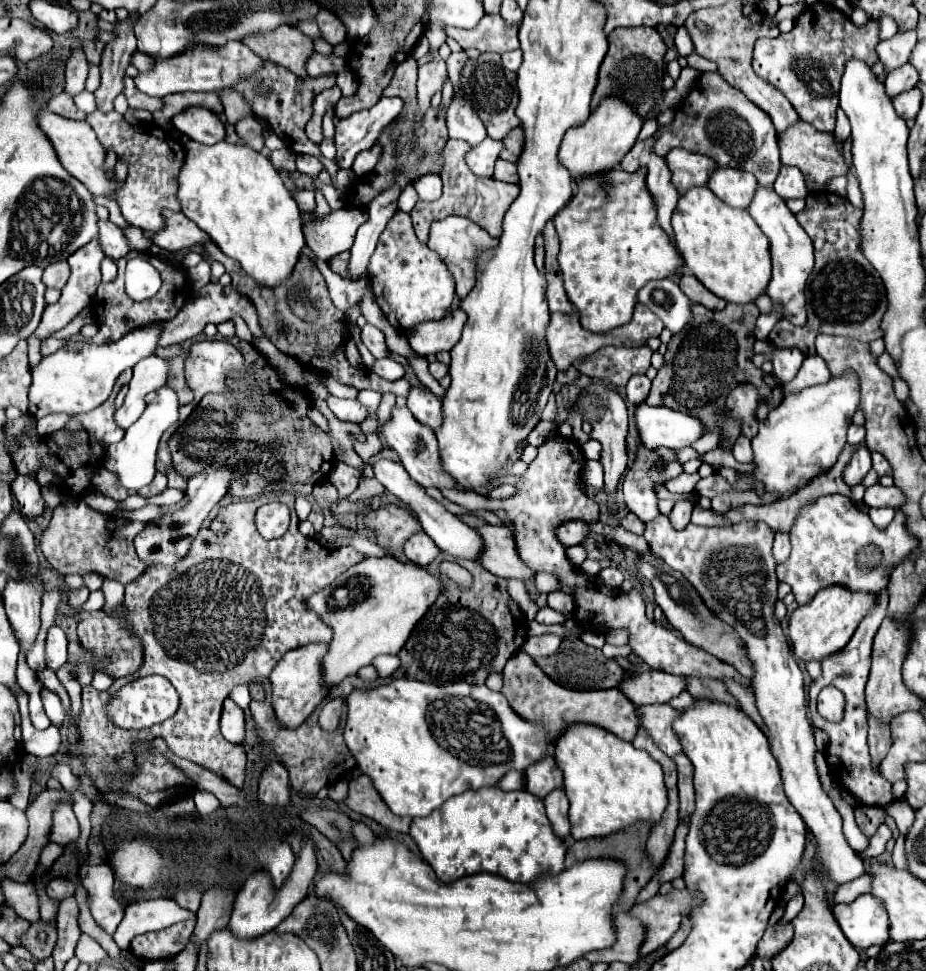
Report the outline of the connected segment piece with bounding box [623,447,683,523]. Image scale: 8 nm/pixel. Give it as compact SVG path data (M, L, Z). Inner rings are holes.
M641 447L637 451L633 467L623 479L623 495L627 509L635 513L643 523L657 517L659 499L653 491L653 483L663 483L667 479L677 477L679 473L683 473L683 467L675 461L671 449L651 451Z

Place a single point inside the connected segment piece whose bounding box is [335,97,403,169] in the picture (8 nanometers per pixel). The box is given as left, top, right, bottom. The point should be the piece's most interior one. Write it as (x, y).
(358, 132)

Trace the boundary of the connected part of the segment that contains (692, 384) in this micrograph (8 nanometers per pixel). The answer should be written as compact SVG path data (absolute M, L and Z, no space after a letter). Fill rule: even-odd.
M693 303L691 313L693 317L689 325L681 333L677 333L667 345L665 365L653 379L647 405L661 405L697 417L703 423L703 433L709 433L718 426L721 429L719 447L731 451L741 434L740 422L717 413L717 409L723 407L725 397L739 383L753 383L757 389L765 387L763 371L751 363L755 343L753 329L759 317L759 309L753 303L729 303L723 311L711 311L703 305ZM691 395L697 403L691 403Z

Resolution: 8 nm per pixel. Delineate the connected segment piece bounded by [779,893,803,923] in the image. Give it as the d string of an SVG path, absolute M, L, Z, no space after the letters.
M797 893L789 903L787 903L787 909L785 909L785 915L783 915L783 919L779 921L779 923L789 923L799 911L803 909L803 895L801 893Z

